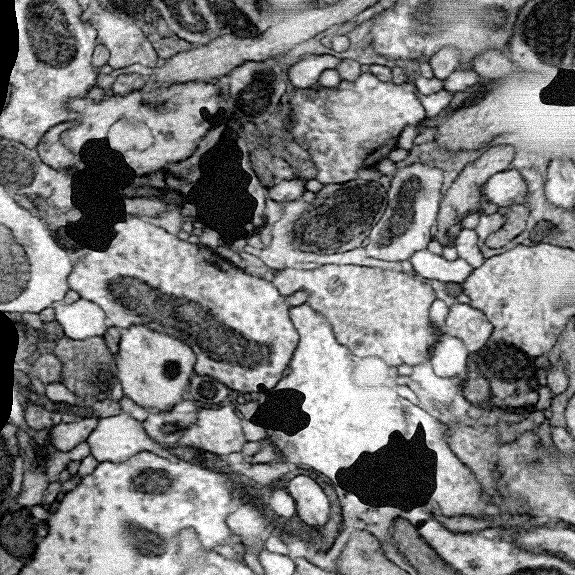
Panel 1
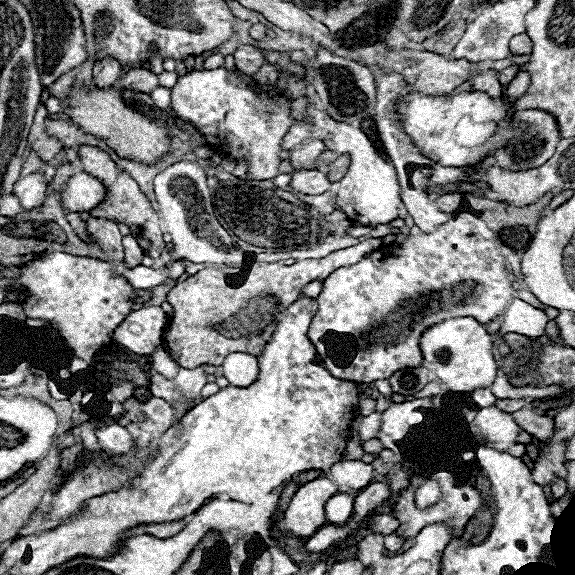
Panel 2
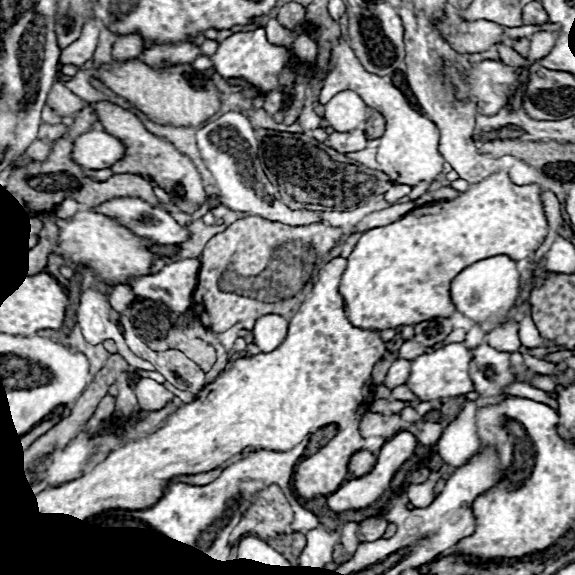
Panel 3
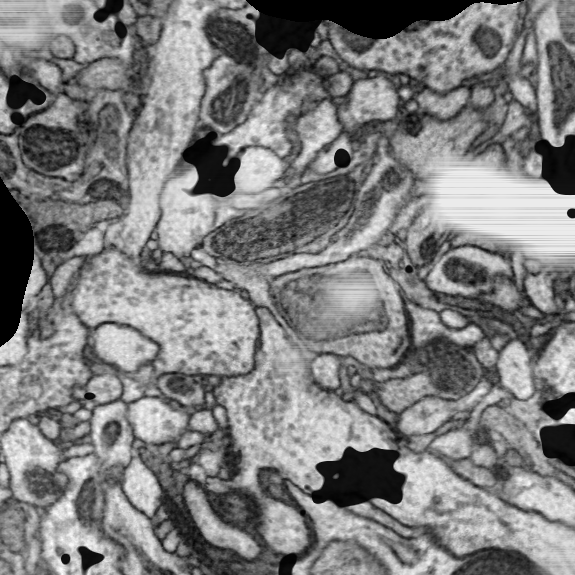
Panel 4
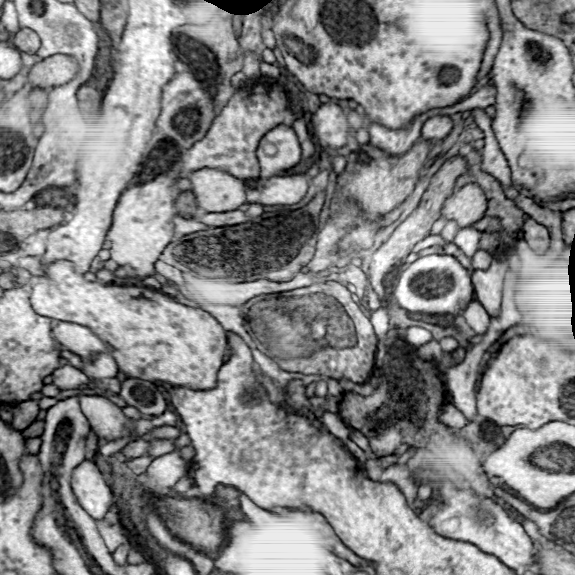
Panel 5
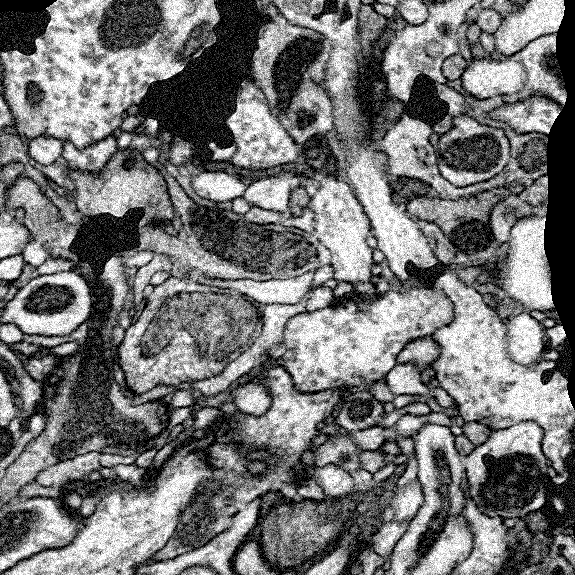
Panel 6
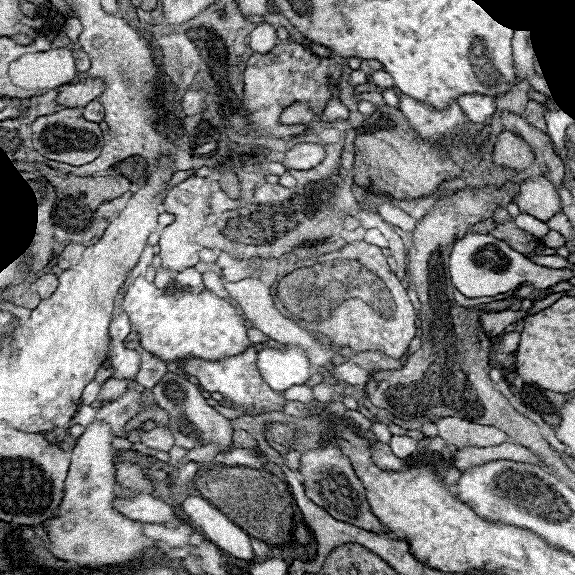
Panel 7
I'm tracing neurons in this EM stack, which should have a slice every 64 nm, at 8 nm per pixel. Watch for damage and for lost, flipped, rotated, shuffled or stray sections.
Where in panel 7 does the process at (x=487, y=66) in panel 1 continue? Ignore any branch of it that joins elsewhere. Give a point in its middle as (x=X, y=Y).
(x=478, y=108)

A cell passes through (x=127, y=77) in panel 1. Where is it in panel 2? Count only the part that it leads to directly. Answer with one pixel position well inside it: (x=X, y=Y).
(x=483, y=81)

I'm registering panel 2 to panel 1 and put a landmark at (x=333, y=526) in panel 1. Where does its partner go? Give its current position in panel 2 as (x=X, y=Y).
(x=285, y=531)

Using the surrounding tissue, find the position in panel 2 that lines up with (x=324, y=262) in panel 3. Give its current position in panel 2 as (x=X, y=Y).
(x=292, y=303)

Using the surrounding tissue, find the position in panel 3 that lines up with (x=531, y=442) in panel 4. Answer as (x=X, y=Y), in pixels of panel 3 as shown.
(x=87, y=388)

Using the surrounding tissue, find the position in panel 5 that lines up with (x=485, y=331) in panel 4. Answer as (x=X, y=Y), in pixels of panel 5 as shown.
(x=441, y=348)

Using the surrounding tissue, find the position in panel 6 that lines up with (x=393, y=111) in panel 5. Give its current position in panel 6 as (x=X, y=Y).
(x=89, y=121)

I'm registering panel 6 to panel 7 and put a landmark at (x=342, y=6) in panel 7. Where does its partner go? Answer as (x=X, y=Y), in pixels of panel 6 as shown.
(x=162, y=45)

